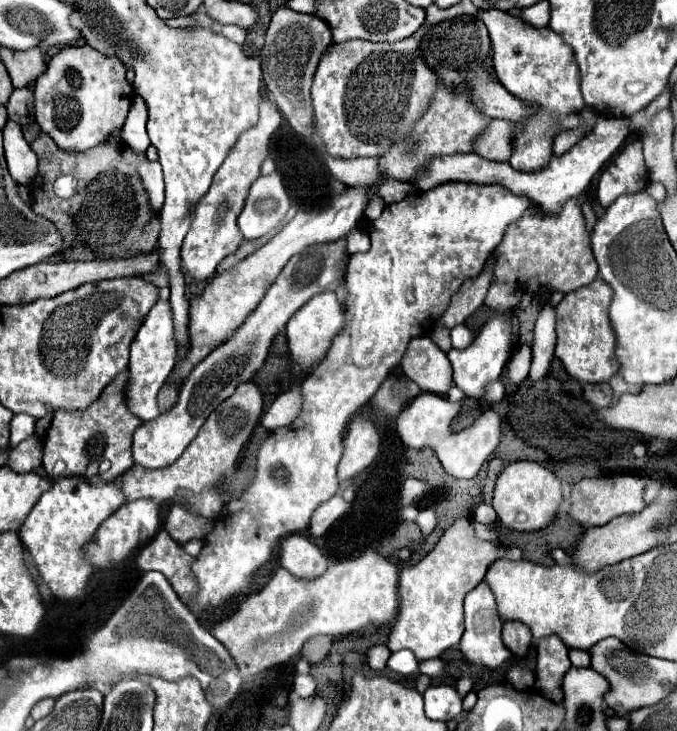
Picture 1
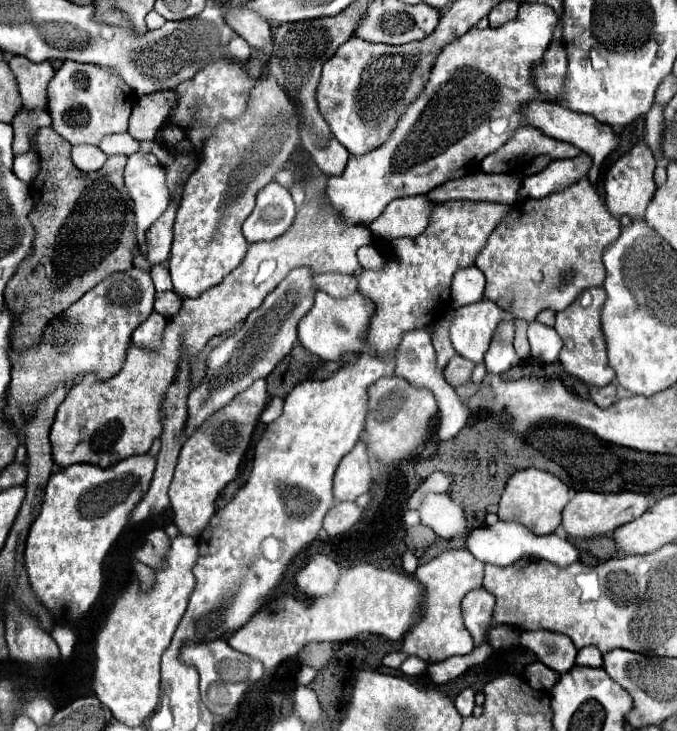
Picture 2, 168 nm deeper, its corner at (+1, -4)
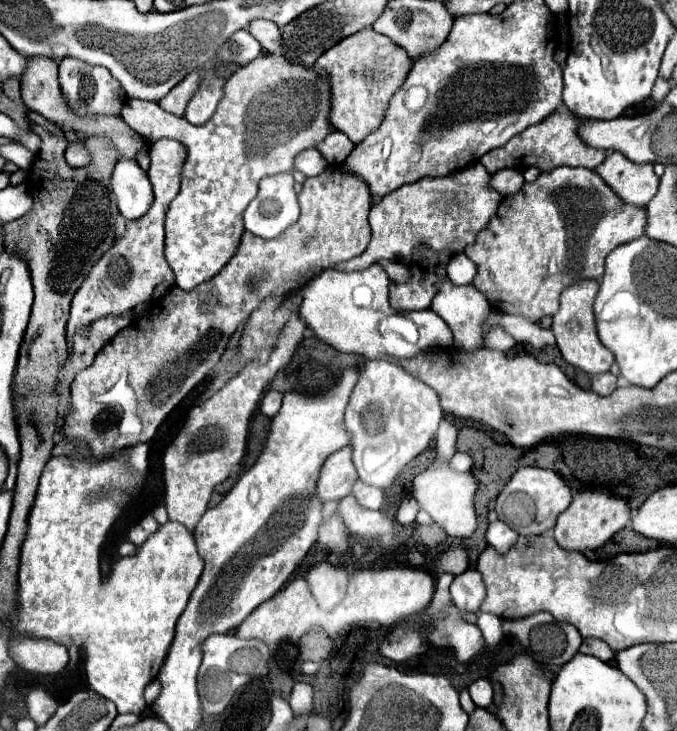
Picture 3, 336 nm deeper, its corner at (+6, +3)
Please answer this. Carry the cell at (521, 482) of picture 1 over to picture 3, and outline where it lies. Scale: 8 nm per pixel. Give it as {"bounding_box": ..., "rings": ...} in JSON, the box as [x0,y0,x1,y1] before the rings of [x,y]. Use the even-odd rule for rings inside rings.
{"bounding_box":[495,466,571,536],"rings":[[[527,466],[519,468],[507,486],[501,490],[495,502],[495,512],[499,520],[507,522],[515,532],[521,536],[531,536],[531,534],[543,534],[545,530],[555,526],[557,516],[571,504],[571,490],[563,482],[563,478],[553,472],[553,470],[543,470],[537,466]]]}

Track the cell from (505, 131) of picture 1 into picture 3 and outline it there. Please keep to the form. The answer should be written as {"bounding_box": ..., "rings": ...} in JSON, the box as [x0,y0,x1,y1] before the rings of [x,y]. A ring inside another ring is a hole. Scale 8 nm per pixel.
{"bounding_box":[481,112,605,174],"rings":[[[553,112],[547,120],[541,120],[539,124],[527,128],[527,132],[521,132],[519,136],[513,136],[503,148],[487,152],[487,156],[481,158],[481,164],[487,168],[489,174],[495,174],[503,168],[515,168],[525,170],[527,166],[537,166],[543,172],[549,172],[557,166],[583,166],[583,168],[597,168],[599,162],[605,160],[605,150],[595,150],[583,144],[583,140],[577,136],[579,116],[573,112]]]}

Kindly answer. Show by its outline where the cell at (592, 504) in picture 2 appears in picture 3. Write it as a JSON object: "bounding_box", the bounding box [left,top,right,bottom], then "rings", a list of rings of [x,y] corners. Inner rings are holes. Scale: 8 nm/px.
{"bounding_box":[553,490,631,552],"rings":[[[583,490],[573,498],[571,506],[557,518],[553,536],[561,548],[577,550],[577,552],[595,550],[603,546],[615,532],[623,530],[629,518],[631,518],[631,508],[625,498],[617,498],[599,490]]]}

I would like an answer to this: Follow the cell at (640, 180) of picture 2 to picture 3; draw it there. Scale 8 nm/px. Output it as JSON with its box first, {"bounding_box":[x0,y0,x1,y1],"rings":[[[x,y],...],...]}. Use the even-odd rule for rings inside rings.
{"bounding_box":[595,152,659,206],"rings":[[[611,152],[595,172],[613,188],[613,192],[633,206],[647,206],[655,196],[659,178],[653,172],[651,164],[633,164],[621,152]]]}

